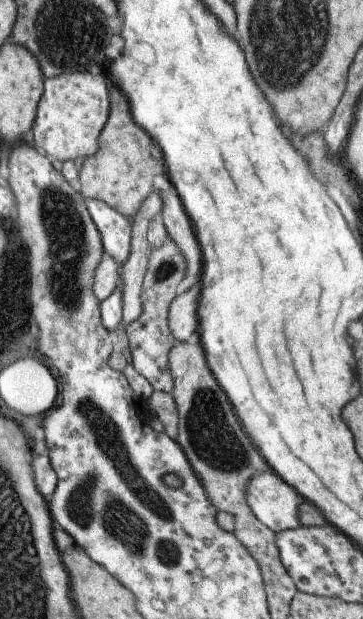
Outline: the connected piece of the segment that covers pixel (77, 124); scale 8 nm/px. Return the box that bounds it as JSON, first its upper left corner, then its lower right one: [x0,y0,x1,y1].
[32,73,110,161]

